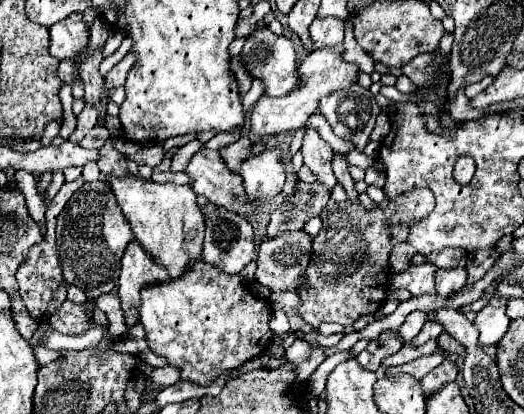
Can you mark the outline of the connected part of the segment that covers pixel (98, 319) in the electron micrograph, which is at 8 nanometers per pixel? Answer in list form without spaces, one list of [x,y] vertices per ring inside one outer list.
[[[65,300],[61,304],[61,308],[57,308],[53,312],[53,316],[49,318],[49,324],[57,330],[57,332],[65,332],[65,334],[83,334],[85,330],[93,328],[93,326],[107,326],[107,316],[105,312],[97,310],[95,302],[93,300],[87,300],[87,304],[93,306],[95,310],[95,322],[89,322],[83,306],[79,304],[73,304],[71,300]]]

